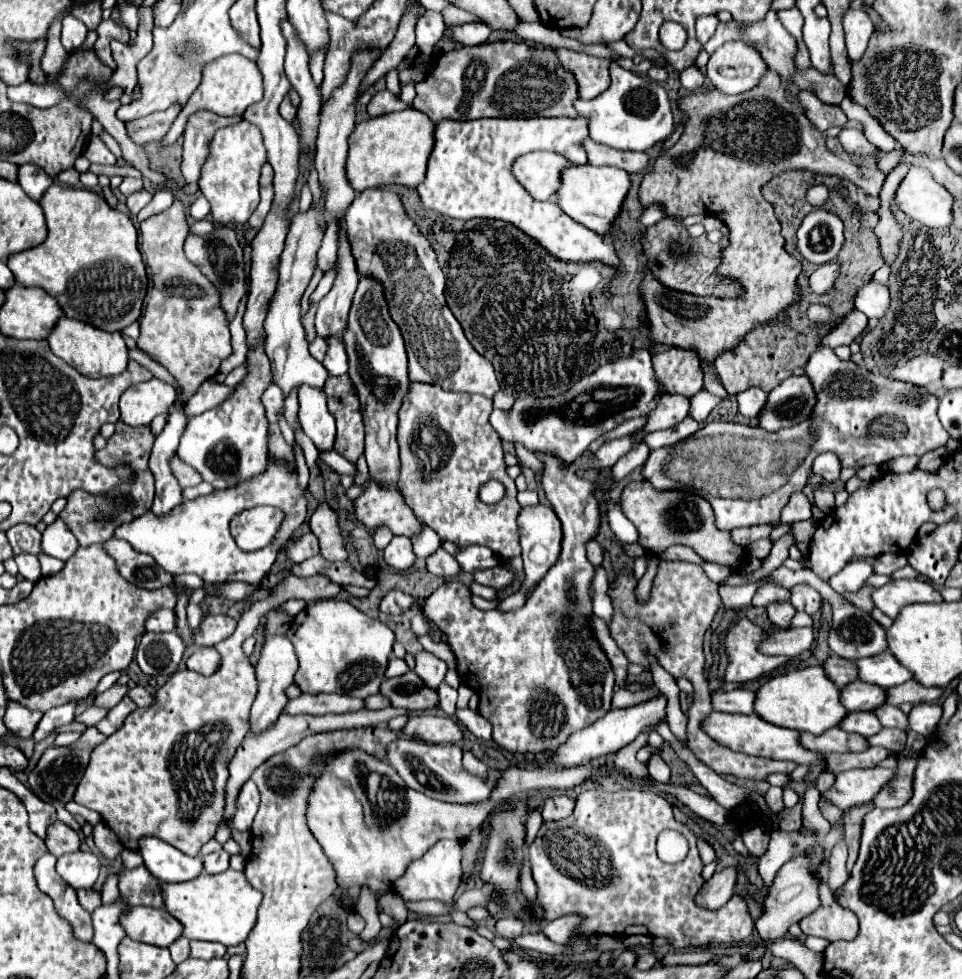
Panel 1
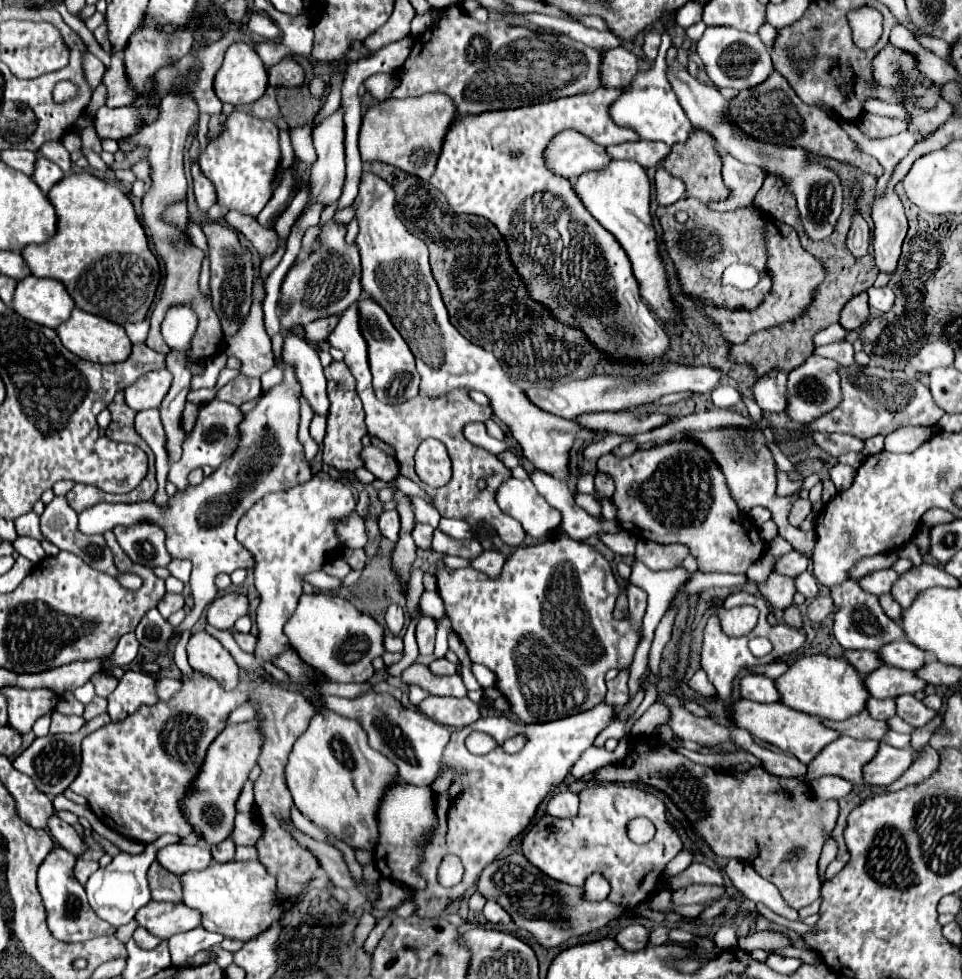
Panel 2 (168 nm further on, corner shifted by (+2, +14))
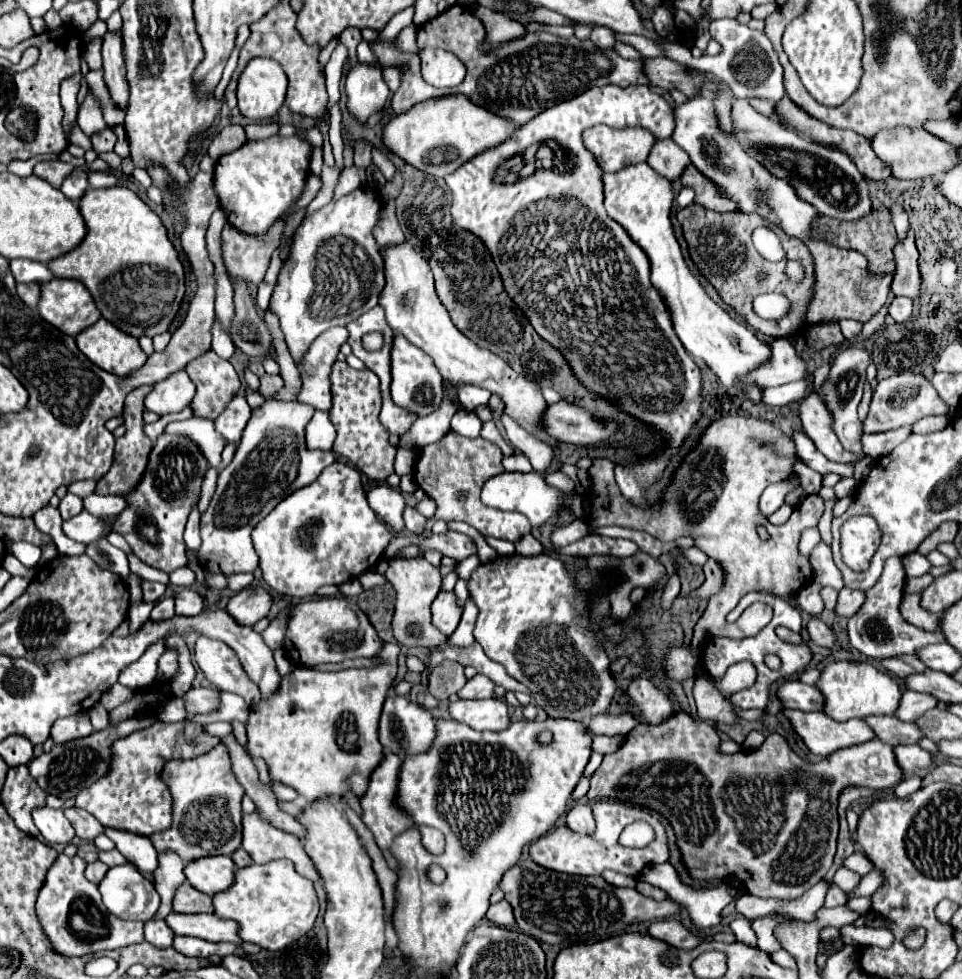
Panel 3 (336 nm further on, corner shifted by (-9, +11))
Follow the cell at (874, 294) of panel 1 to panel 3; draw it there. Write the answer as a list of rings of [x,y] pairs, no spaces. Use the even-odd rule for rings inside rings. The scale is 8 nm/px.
[[[894,297],[892,303],[888,305],[888,315],[896,321],[896,323],[904,323],[908,321],[912,313],[912,301],[908,297]]]

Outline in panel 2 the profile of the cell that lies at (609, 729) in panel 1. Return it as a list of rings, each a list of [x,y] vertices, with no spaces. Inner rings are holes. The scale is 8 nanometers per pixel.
[[[601,702],[593,710],[551,720],[551,722],[541,722],[541,724],[515,722],[505,716],[487,716],[471,726],[451,732],[451,740],[445,746],[443,762],[439,770],[439,774],[445,768],[453,770],[453,782],[449,788],[449,806],[447,806],[445,822],[443,820],[435,822],[429,846],[421,854],[421,862],[415,868],[417,874],[423,874],[423,878],[427,878],[427,888],[423,892],[415,890],[413,894],[417,916],[439,918],[447,912],[451,904],[461,900],[461,896],[467,890],[475,888],[483,868],[491,864],[513,842],[513,838],[517,838],[529,826],[543,798],[565,780],[571,766],[593,744],[595,736],[613,720],[613,716],[615,716],[615,708]],[[475,730],[489,734],[497,742],[497,746],[489,754],[475,756],[465,748],[465,738]],[[515,734],[525,734],[529,742],[519,754],[511,756],[505,754],[501,744]],[[449,852],[459,856],[465,874],[457,886],[443,888],[437,882],[437,868],[441,858]]]

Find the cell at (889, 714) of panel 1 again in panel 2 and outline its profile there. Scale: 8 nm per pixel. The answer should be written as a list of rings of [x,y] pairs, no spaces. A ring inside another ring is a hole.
[[[903,694],[897,698],[897,716],[903,718],[905,722],[909,722],[911,726],[925,726],[929,724],[935,716],[939,716],[937,710],[931,710],[927,708],[921,700],[917,700],[915,696],[911,694]]]

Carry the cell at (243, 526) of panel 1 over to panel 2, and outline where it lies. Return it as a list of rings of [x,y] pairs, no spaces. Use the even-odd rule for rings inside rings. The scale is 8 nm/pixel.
[[[315,472],[311,480],[287,488],[283,492],[271,492],[263,496],[237,526],[237,540],[253,554],[255,560],[255,588],[261,596],[257,608],[259,644],[257,658],[271,662],[277,654],[289,648],[283,634],[285,622],[297,608],[297,600],[303,594],[303,578],[321,570],[341,548],[335,534],[337,524],[355,512],[355,498],[351,490],[327,472]]]

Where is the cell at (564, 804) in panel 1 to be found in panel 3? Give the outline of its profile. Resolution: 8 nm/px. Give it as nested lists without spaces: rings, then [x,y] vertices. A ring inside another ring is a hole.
[[[576,803],[568,813],[566,813],[566,825],[572,831],[578,833],[592,833],[594,831],[594,817],[592,817],[592,809],[588,803]]]

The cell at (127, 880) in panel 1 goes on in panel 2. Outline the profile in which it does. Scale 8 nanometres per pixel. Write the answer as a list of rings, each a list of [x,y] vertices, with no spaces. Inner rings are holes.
[[[153,862],[149,868],[149,886],[153,900],[157,902],[181,902],[183,890],[181,890],[181,880],[159,866],[159,862]]]

